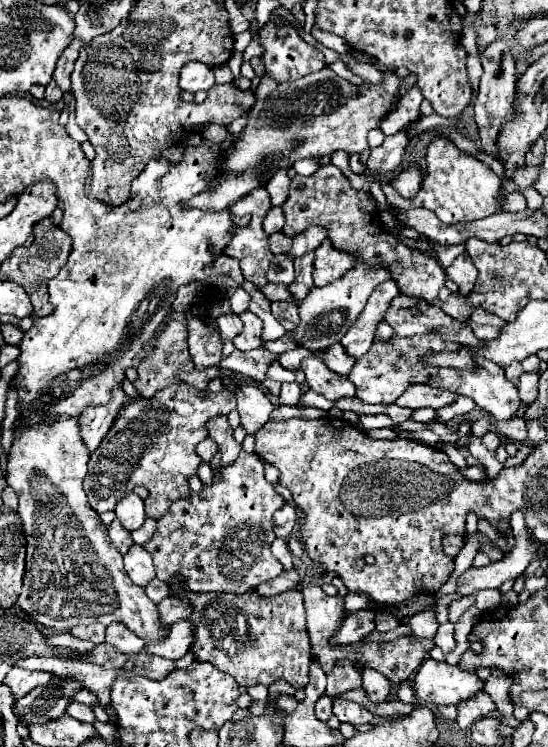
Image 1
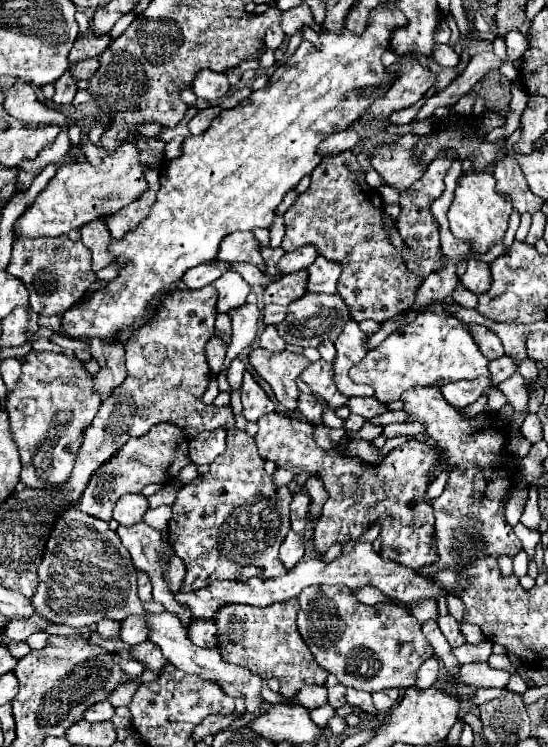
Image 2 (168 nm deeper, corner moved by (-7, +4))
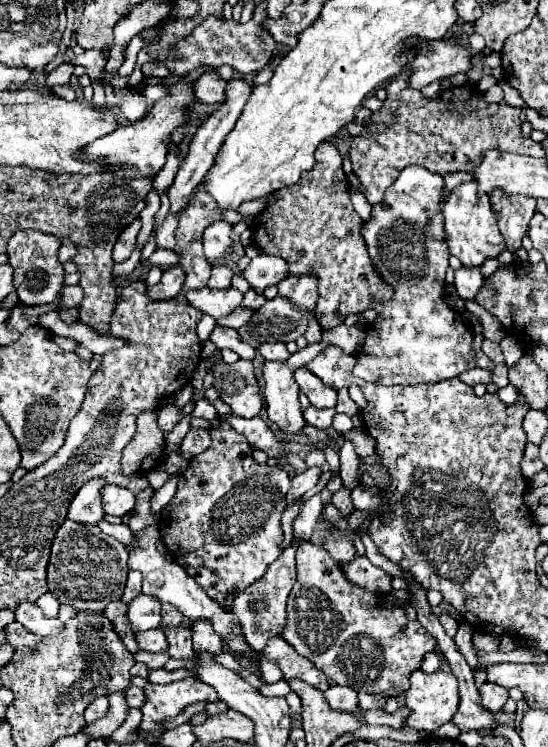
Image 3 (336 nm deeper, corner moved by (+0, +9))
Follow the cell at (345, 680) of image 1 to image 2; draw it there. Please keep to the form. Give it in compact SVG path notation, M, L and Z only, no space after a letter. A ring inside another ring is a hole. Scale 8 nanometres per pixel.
M348 689L346 691L346 699L348 699L348 703L354 707L354 709L358 709L358 711L362 711L362 713L368 713L368 715L378 715L378 711L376 711L376 707L374 707L374 703L372 703L372 697L370 697L370 693L362 693L362 691L356 691L356 689Z

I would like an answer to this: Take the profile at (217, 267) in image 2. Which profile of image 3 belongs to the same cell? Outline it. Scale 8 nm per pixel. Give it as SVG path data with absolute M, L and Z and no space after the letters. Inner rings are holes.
M175 266L165 270L161 282L157 286L149 286L147 290L153 300L169 300L175 294L179 294L183 282L185 282L185 270L181 266Z

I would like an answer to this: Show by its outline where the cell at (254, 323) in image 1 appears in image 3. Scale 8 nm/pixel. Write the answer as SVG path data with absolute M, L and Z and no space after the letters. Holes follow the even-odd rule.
M201 288L201 290L187 292L187 300L191 306L199 308L201 312L211 314L213 318L223 318L241 306L243 294L235 288L229 288L229 290Z

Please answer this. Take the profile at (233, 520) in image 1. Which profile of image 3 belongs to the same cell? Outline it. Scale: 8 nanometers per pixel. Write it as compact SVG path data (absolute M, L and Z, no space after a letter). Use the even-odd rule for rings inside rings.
M221 422L217 428L211 428L211 446L203 454L189 460L189 468L181 472L177 494L161 510L159 530L163 544L173 560L181 564L215 602L223 604L227 594L251 586L251 582L261 578L267 566L281 556L281 516L287 506L285 494L289 486L289 474L283 468L257 464L247 438L237 434L227 422Z

